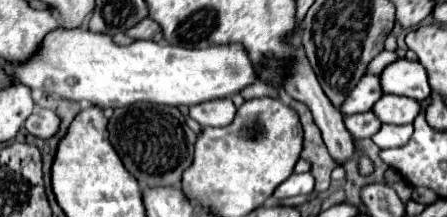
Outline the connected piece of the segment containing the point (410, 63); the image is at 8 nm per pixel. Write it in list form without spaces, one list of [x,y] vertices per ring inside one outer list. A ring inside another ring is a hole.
[[[396,60],[382,74],[382,90],[384,94],[400,94],[410,96],[418,102],[430,96],[430,84],[426,70],[418,60]]]

